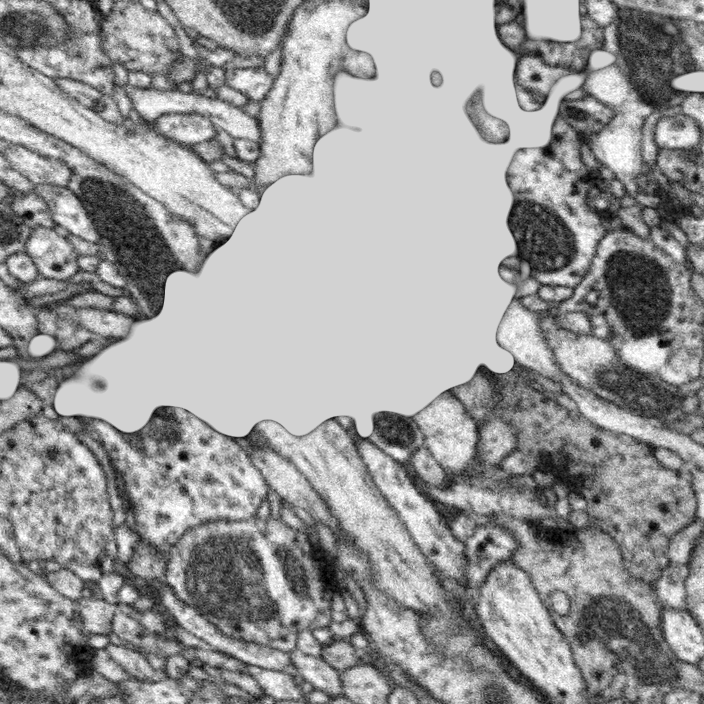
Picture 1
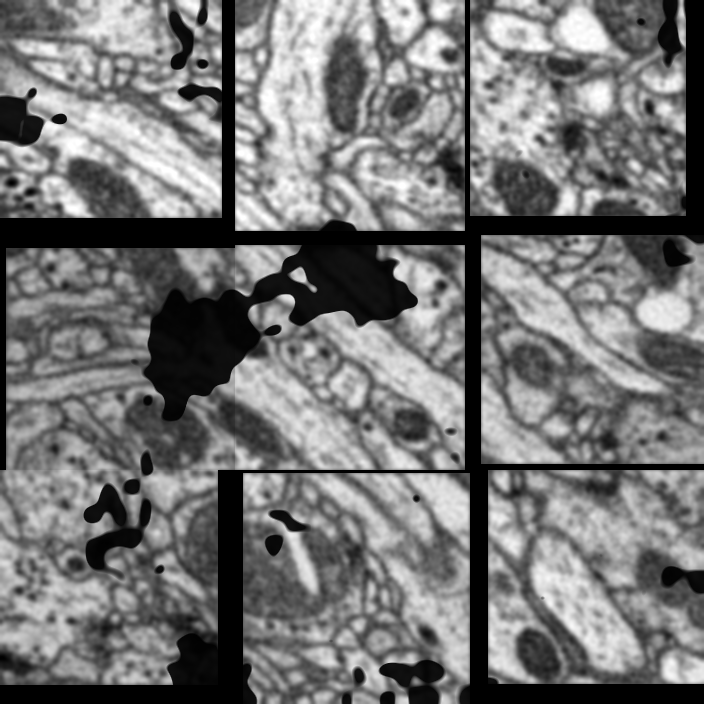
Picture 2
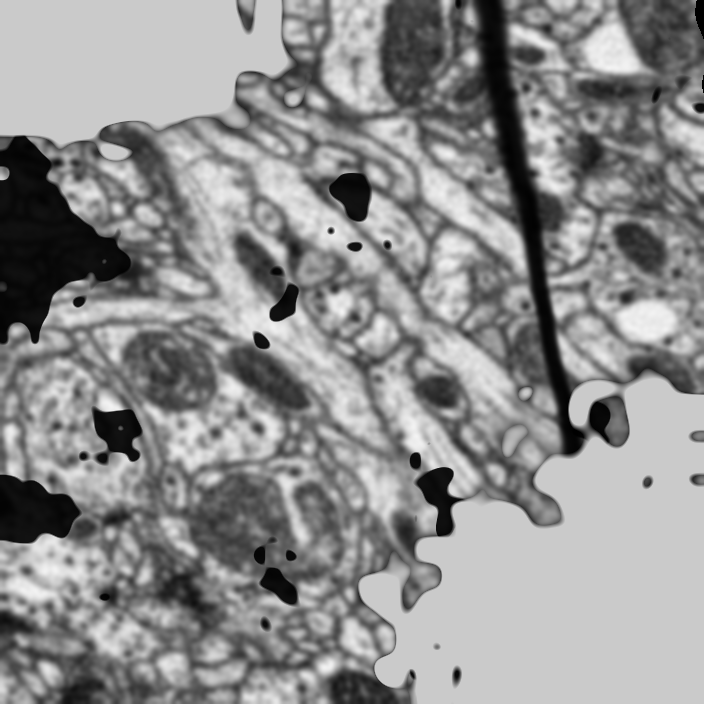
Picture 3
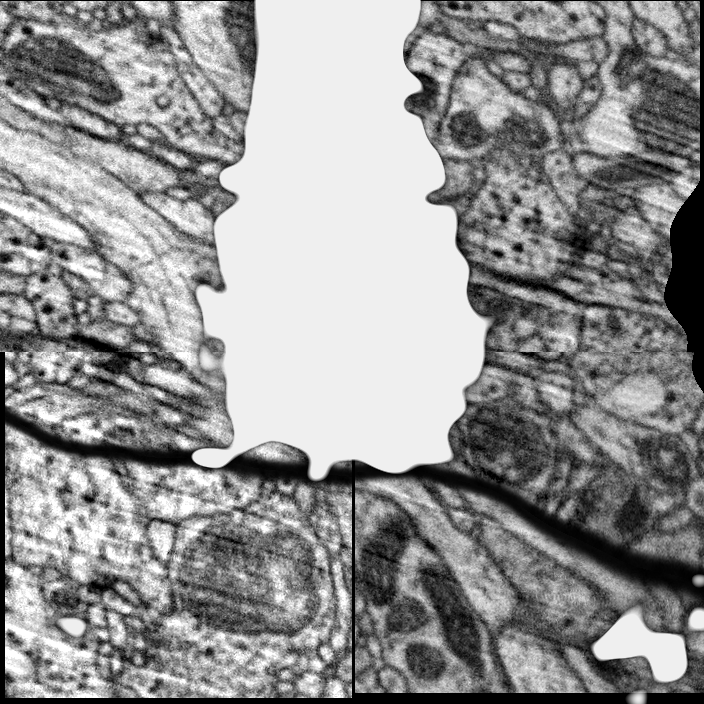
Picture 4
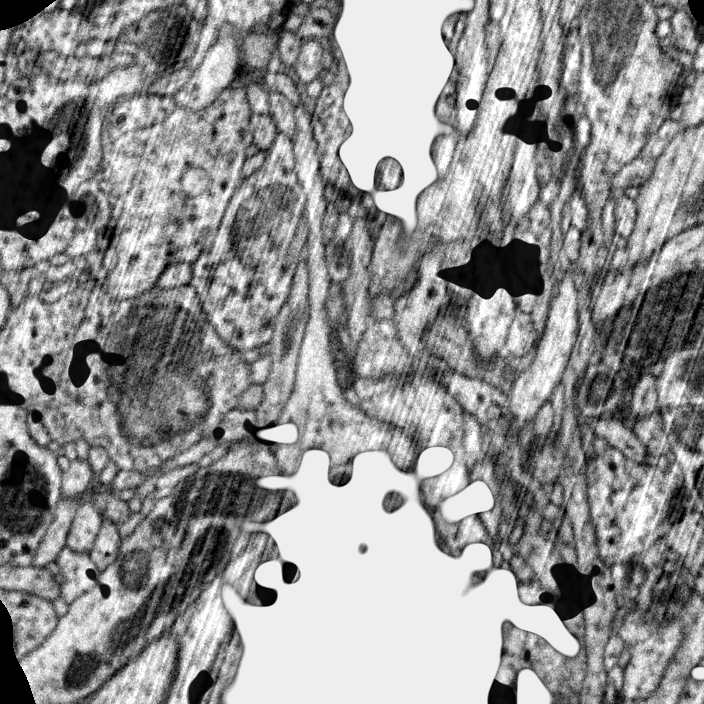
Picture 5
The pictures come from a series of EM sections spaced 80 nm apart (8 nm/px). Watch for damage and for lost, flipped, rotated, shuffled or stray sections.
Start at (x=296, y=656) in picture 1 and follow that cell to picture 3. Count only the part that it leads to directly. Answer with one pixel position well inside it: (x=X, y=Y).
(x=354, y=638)

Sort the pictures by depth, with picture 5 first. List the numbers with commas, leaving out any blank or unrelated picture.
5, 4, 3, 2, 1

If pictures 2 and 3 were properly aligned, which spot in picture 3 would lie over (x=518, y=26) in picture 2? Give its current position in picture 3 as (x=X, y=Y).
(x=536, y=43)

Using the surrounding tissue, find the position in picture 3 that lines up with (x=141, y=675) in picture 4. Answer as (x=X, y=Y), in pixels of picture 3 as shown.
(x=161, y=609)

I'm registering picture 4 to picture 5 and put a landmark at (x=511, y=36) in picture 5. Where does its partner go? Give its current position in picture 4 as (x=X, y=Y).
(x=39, y=171)

